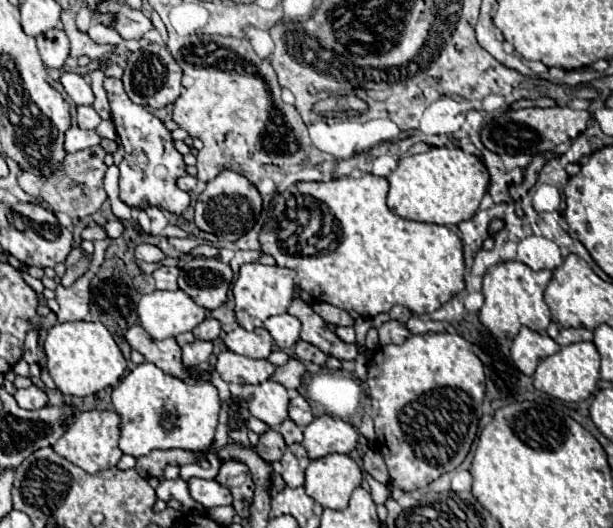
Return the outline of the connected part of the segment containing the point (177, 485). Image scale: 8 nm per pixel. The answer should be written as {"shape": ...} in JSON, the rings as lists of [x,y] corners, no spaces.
{"shape":[[[175,479],[175,481],[161,481],[161,485],[157,487],[157,497],[163,499],[163,501],[171,501],[171,499],[177,499],[185,505],[187,509],[187,497],[189,497],[189,483],[185,479]]]}

